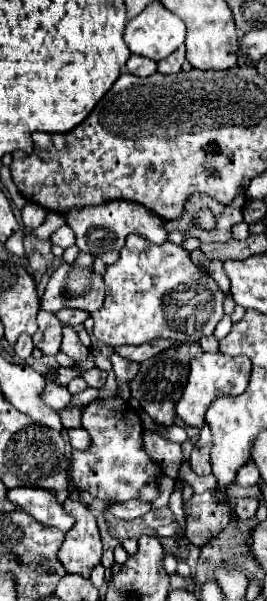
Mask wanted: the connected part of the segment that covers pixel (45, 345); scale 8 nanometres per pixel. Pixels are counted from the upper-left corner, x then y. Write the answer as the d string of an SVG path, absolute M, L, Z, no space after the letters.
M40 311L38 313L38 333L32 337L34 345L44 355L56 355L60 351L60 339L62 339L62 323L56 319L54 313Z

